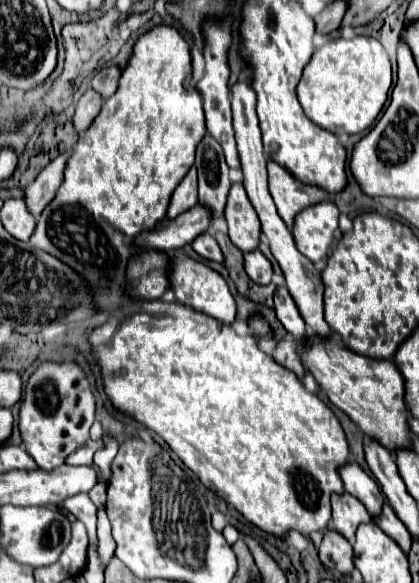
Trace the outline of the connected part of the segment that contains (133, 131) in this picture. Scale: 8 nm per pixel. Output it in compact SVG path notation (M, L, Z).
M157 24L157 26L149 28L145 34L137 36L137 40L133 44L133 52L131 52L131 56L129 56L129 60L127 60L127 64L121 72L117 92L103 104L99 116L87 128L85 136L79 138L75 150L73 150L73 154L67 162L65 180L63 180L61 188L57 190L57 196L49 202L49 206L39 216L37 228L35 228L29 244L57 256L61 262L65 262L75 272L79 272L93 286L93 300L97 302L97 308L105 314L111 314L111 318L105 324L99 324L91 330L89 342L93 346L93 354L99 360L101 372L105 376L105 392L113 400L113 404L119 410L133 416L135 420L139 420L141 424L145 424L147 428L155 430L171 446L171 450L183 460L183 464L187 468L191 468L209 490L213 490L219 498L223 498L229 506L233 506L247 522L255 524L257 528L261 528L263 532L273 534L273 536L285 536L289 530L297 530L303 536L309 536L311 532L323 532L323 530L329 528L329 522L331 522L331 502L329 500L331 500L331 494L343 494L343 482L341 482L341 476L339 476L339 468L349 462L349 444L347 444L345 432L343 432L339 420L335 418L335 414L329 410L329 406L317 394L307 392L307 388L301 384L301 380L291 370L277 364L273 360L273 356L261 352L257 348L257 342L255 342L253 336L241 336L229 324L223 324L223 322L219 322L219 320L215 320L207 314L201 314L201 312L197 312L189 306L183 306L183 304L177 304L177 302L139 302L139 300L129 302L129 298L125 298L125 294L121 292L123 290L121 286L125 282L127 260L135 254L135 248L133 248L135 236L143 230L151 230L161 218L165 218L169 198L171 198L175 186L181 182L181 178L193 166L197 142L201 142L201 138L207 132L201 94L191 84L191 78L193 78L193 68L191 68L189 44L185 42L185 38L179 34L179 30L175 26Z

